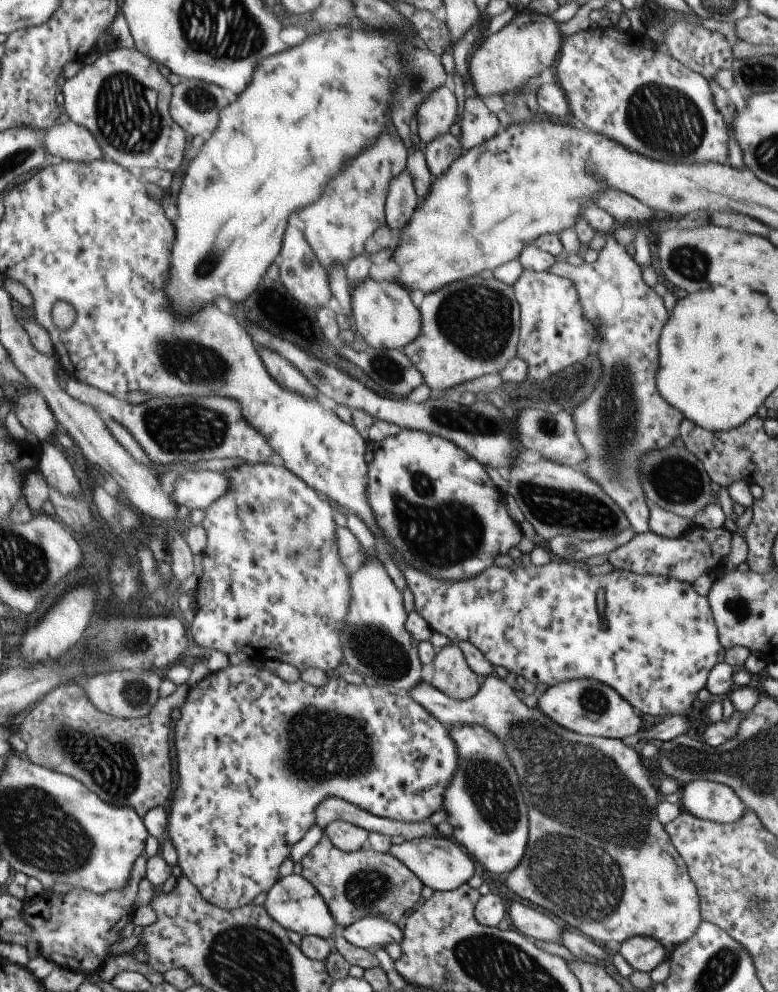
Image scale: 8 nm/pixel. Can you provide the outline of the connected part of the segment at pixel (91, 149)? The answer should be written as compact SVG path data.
M69 120L44 130L43 142L52 161L88 163L104 158L96 138L80 124Z

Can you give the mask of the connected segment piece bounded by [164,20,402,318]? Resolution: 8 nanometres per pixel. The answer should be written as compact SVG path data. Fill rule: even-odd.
M355 21L354 24L346 27L336 27L332 25L324 26L322 33L311 35L300 46L291 47L284 53L273 55L271 58L261 61L256 68L252 83L238 95L238 100L224 108L219 115L219 126L216 131L206 138L205 144L198 152L198 155L190 162L188 169L184 173L180 194L175 196L178 208L178 220L176 220L176 240L172 246L172 256L170 256L170 270L168 270L168 282L166 282L166 296L170 298L170 308L174 314L186 318L196 312L200 312L206 304L214 304L218 298L228 298L228 300L238 300L236 306L241 305L262 282L262 278L267 275L268 268L275 262L276 257L281 254L283 237L288 226L290 214L299 212L303 207L309 206L320 198L320 190L324 184L334 176L336 170L348 160L354 158L362 146L370 146L372 140L384 130L390 112L388 112L388 102L390 102L390 88L394 78L400 76L400 64L396 56L397 34L386 32L366 32L365 24Z

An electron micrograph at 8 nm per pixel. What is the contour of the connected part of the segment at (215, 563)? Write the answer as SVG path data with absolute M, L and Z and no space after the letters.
M245 463L234 470L225 472L228 489L214 504L204 509L204 520L201 522L208 536L206 550L202 554L202 576L196 580L196 604L195 616L192 625L193 639L207 649L218 650L227 656L232 653L242 652L256 664L276 664L287 662L304 670L309 667L318 668L324 673L334 670L343 663L343 642L341 635L347 626L349 607L351 606L351 576L340 557L337 544L336 530L338 528L333 516L335 512L329 502L324 502L308 484L297 478L287 467L264 464Z

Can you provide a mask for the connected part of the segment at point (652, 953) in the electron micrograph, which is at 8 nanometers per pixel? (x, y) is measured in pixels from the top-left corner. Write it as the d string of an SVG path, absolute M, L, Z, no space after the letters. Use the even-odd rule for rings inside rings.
M649 937L629 938L614 948L634 971L648 974L668 957L665 949L655 939Z

